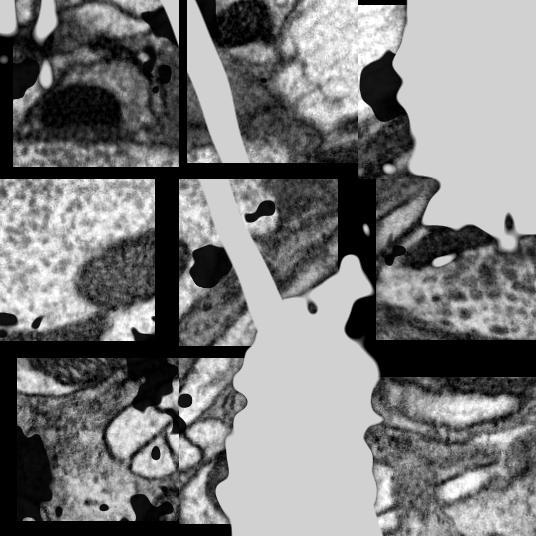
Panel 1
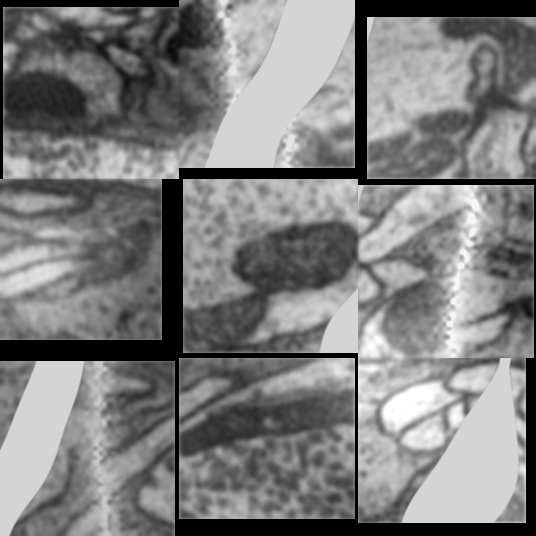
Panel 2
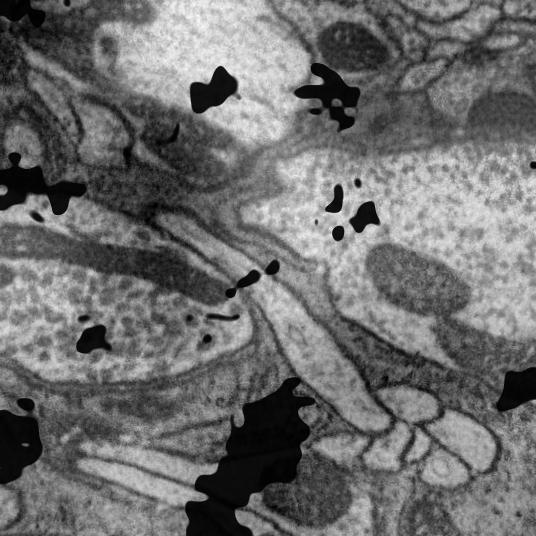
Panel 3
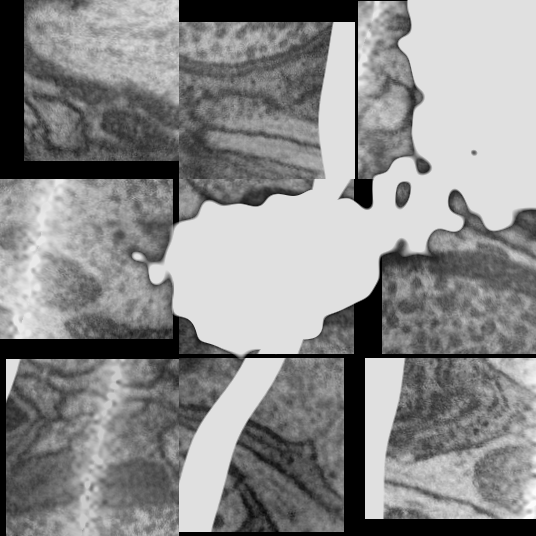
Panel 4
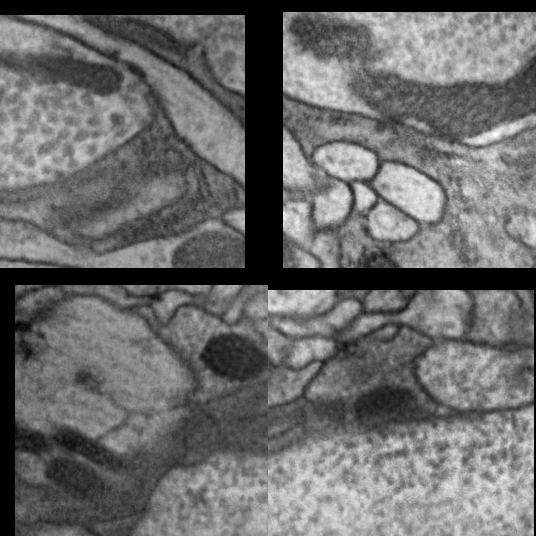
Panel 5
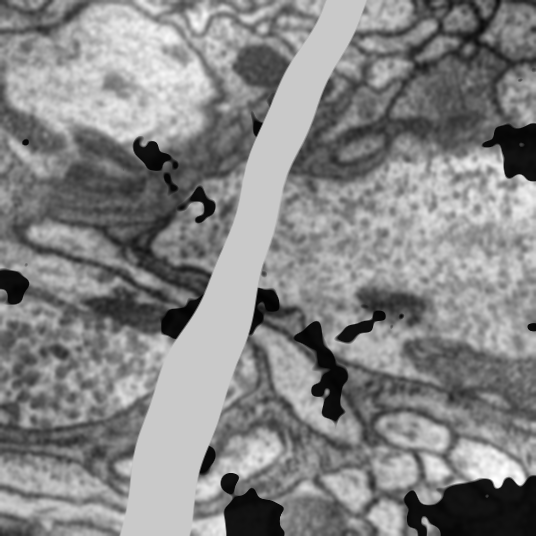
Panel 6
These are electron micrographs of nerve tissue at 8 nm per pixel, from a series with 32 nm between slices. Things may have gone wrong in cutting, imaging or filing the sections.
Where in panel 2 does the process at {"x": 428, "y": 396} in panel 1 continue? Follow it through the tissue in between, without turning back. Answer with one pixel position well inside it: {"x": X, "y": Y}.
{"x": 26, "y": 202}

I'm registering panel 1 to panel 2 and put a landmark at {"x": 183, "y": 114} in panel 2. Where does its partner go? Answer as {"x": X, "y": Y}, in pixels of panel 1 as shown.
{"x": 243, "y": 115}

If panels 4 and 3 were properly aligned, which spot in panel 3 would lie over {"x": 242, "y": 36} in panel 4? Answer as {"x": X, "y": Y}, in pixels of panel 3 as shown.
{"x": 96, "y": 359}

